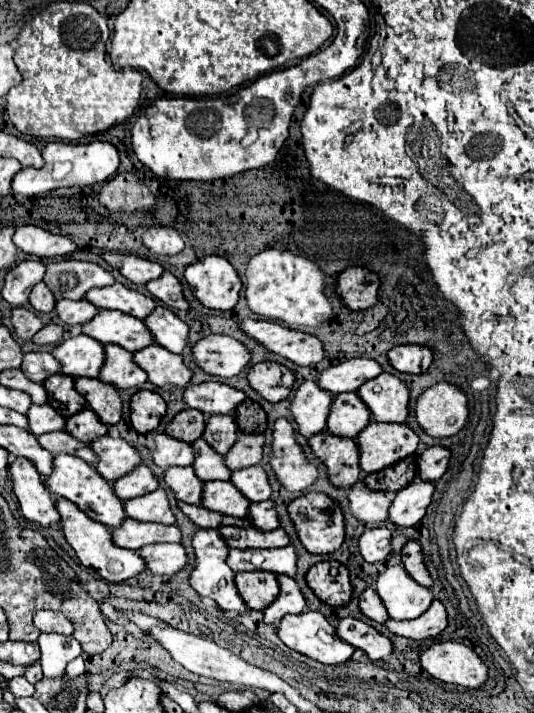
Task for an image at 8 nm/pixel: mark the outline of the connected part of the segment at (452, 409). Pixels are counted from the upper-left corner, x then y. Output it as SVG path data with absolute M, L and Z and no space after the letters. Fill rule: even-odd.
M437 383L419 395L415 419L429 437L451 437L467 421L467 397L449 383Z

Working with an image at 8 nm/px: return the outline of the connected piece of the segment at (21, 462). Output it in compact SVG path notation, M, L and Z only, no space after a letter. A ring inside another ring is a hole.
M15 457L7 467L7 473L25 519L43 527L57 525L59 513L55 511L53 497L35 471L35 465L31 465L31 461L27 461L25 457Z

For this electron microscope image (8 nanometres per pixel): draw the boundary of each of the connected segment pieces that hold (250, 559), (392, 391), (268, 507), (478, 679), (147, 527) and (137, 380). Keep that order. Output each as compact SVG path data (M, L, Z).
M291 545L281 549L231 549L227 555L227 565L231 565L235 573L269 571L293 577L297 571L297 553Z
M381 373L357 389L359 399L371 411L371 421L403 423L407 417L409 389L395 375Z
M271 499L261 501L261 503L251 503L249 505L249 513L247 517L251 517L251 525L263 531L273 531L279 527L279 519L275 513L275 503Z
M455 641L431 645L421 653L421 667L439 681L475 689L487 681L487 667L477 653Z
M125 519L123 525L111 529L111 537L117 547L123 547L123 549L127 547L127 549L137 551L149 543L179 543L181 531L175 525Z
M105 345L105 363L99 373L99 381L113 385L115 389L131 389L143 385L147 375L133 363L133 353L119 345Z

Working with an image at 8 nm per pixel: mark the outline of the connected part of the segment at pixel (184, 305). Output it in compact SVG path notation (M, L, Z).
M163 271L159 279L149 281L145 287L153 297L163 301L163 305L167 305L169 309L183 309L183 311L189 309L189 303L185 301L181 291L181 283L169 271Z

